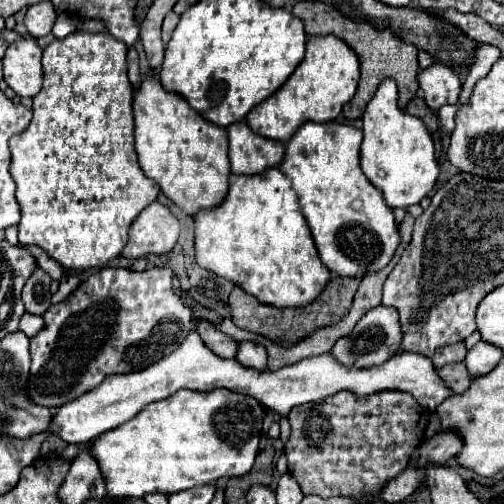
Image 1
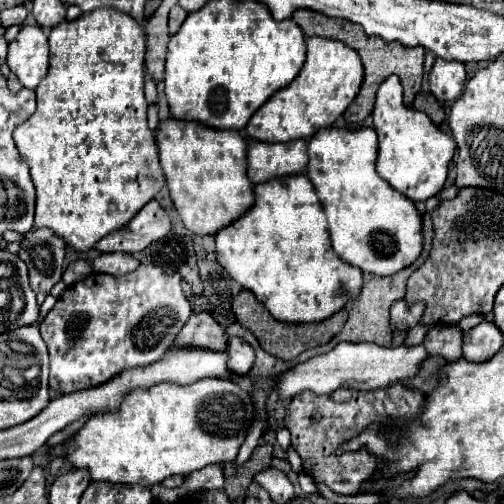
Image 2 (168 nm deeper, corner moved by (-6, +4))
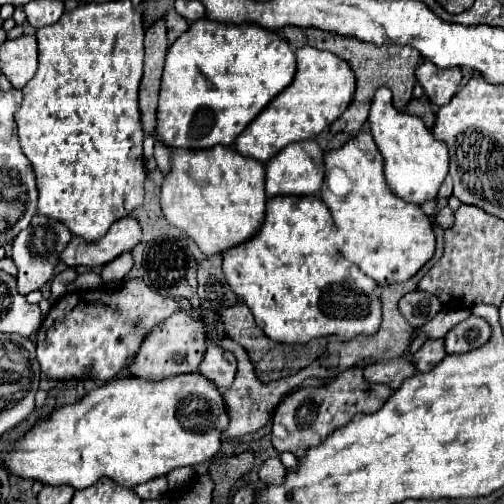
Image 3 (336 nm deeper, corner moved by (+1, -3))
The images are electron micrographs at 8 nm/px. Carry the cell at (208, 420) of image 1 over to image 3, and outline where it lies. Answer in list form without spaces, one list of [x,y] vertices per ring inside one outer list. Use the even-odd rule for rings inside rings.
[[[201,373],[177,375],[163,381],[143,381],[141,377],[113,379],[113,383],[101,385],[81,401],[53,411],[43,423],[35,425],[13,445],[5,457],[5,465],[11,473],[47,485],[73,485],[75,489],[85,489],[101,477],[107,477],[121,487],[133,489],[155,477],[163,477],[177,467],[193,467],[213,459],[221,449],[221,439],[227,427],[229,413],[225,399]]]

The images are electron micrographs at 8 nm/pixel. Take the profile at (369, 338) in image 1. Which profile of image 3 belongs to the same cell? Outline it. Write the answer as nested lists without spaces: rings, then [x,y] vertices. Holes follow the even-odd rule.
[[[407,293],[399,301],[399,311],[407,319],[411,327],[421,327],[427,321],[431,321],[439,313],[439,303],[435,295],[429,293]]]

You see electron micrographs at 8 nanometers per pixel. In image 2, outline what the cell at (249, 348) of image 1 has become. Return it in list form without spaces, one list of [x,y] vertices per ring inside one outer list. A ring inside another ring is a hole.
[[[228,338],[228,368],[238,376],[246,376],[254,364],[254,350],[242,338]]]

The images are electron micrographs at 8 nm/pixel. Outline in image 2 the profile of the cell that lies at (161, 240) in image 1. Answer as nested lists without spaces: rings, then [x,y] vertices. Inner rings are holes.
[[[150,200],[124,228],[96,242],[98,252],[140,252],[170,232],[170,218],[156,200]]]

